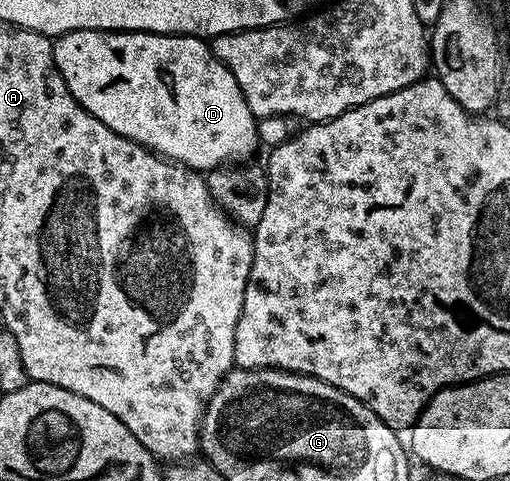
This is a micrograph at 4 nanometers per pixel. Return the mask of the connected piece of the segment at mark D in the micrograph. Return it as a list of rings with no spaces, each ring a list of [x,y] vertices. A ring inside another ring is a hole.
[[[76,28],[73,32],[62,32],[60,36],[53,40],[53,57],[55,66],[67,82],[67,90],[76,100],[86,108],[99,122],[103,122],[115,134],[125,136],[128,140],[133,140],[141,144],[151,152],[156,152],[158,156],[172,160],[174,164],[184,164],[185,167],[194,169],[202,174],[222,166],[233,166],[238,162],[245,162],[257,148],[257,124],[258,117],[251,114],[251,106],[247,106],[247,100],[239,90],[235,82],[235,76],[215,58],[212,47],[200,36],[179,36],[176,34],[166,34],[164,32],[119,32],[116,30],[102,30],[99,28]]]

